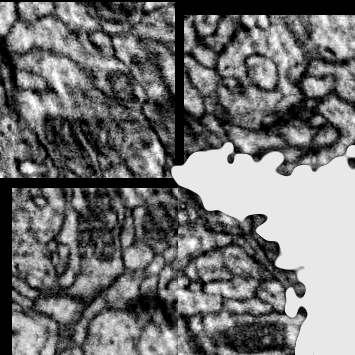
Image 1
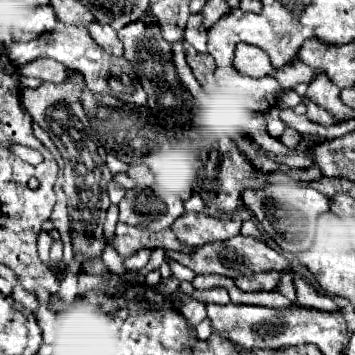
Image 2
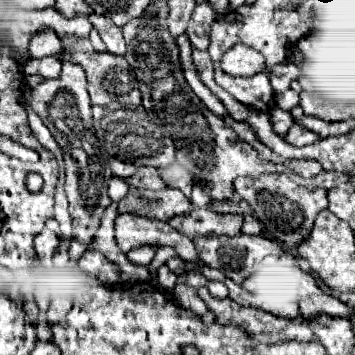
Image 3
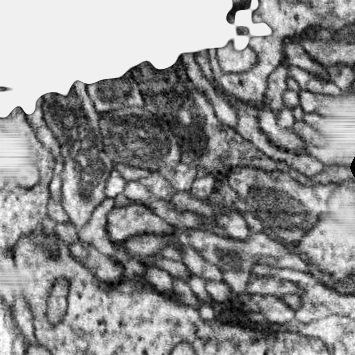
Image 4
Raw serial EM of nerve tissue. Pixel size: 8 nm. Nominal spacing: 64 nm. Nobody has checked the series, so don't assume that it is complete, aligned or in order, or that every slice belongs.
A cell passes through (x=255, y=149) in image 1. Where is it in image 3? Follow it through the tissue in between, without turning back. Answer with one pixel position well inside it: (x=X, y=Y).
(x=281, y=120)

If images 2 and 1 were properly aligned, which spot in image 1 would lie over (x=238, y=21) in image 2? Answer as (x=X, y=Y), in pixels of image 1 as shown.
(x=248, y=35)

